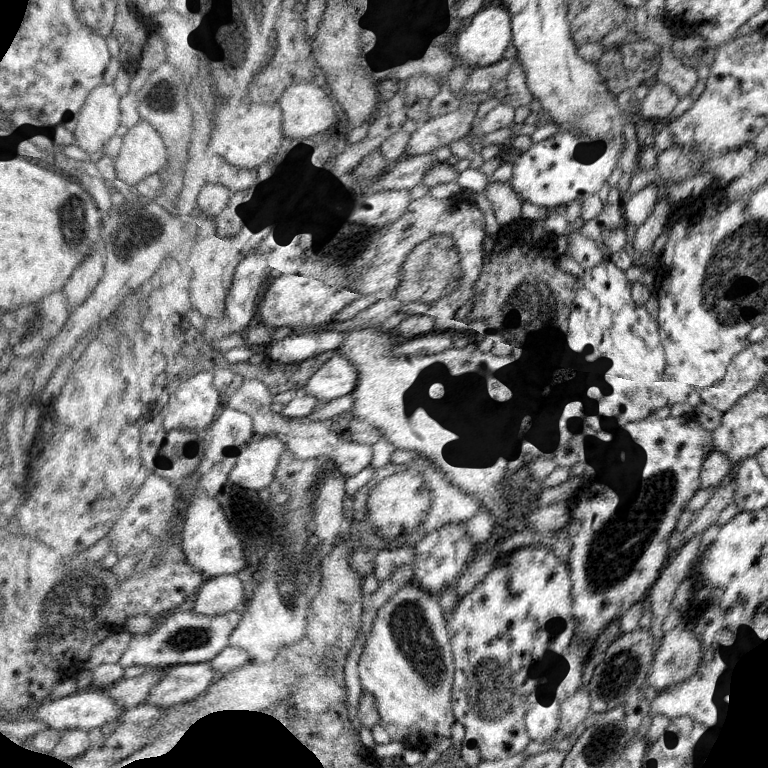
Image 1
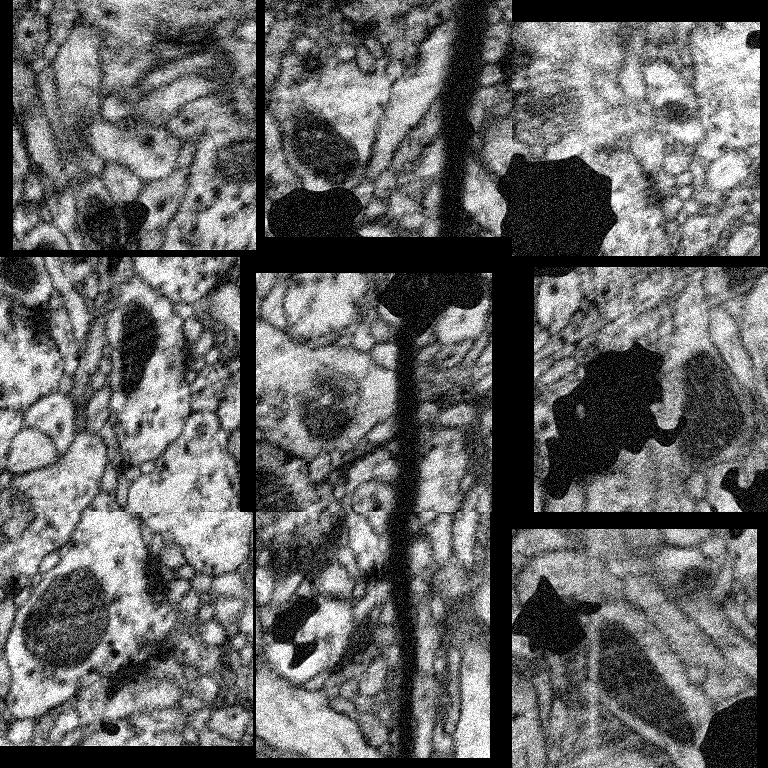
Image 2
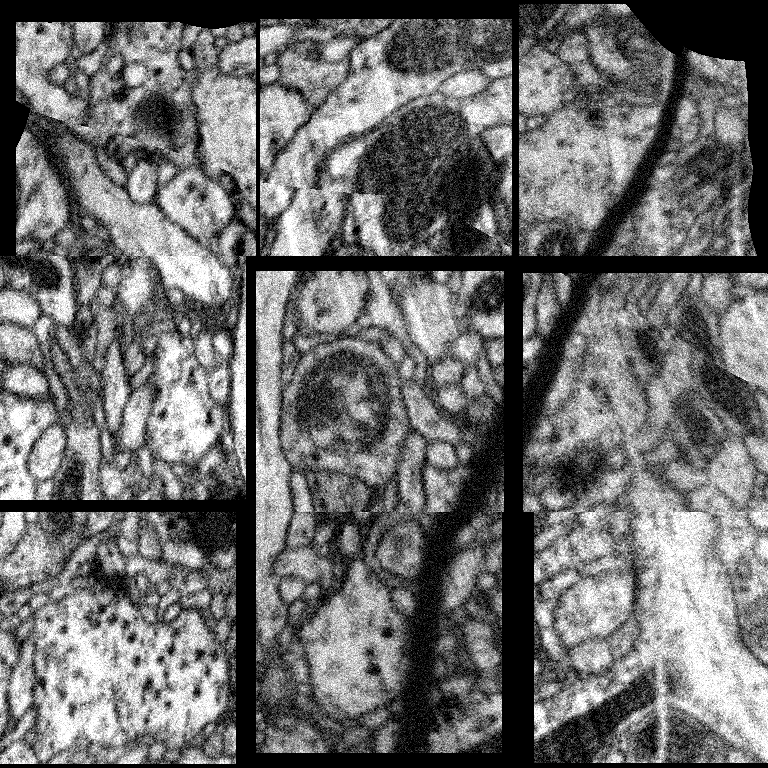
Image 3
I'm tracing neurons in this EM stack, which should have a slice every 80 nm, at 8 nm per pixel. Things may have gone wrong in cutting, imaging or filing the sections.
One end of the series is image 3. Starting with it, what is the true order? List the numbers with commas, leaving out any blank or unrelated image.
3, 2, 1

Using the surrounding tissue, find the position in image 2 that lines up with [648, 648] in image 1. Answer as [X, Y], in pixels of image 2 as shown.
[59, 266]

